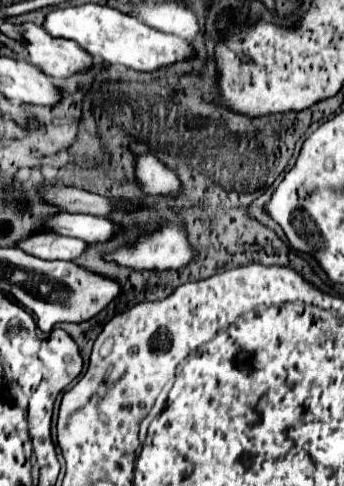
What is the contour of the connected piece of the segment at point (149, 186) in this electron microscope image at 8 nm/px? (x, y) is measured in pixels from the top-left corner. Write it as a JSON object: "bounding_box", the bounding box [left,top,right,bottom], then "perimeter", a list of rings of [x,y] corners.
{"bounding_box":[137,155,179,195],"perimeter":[[[145,155],[137,159],[137,175],[143,183],[143,191],[157,195],[157,193],[173,193],[179,191],[179,181],[175,173],[171,173],[165,165],[159,165],[155,157]]]}

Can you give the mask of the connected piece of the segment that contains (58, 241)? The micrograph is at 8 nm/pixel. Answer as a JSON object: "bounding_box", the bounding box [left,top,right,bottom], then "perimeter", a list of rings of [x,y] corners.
{"bounding_box":[19,233,89,261],"perimeter":[[[39,233],[35,237],[27,237],[19,243],[21,249],[25,249],[27,253],[35,255],[35,257],[43,257],[43,259],[63,259],[63,261],[73,261],[77,257],[81,257],[89,243],[85,243],[83,239],[75,239],[75,237],[61,237],[61,235],[49,235],[49,233]]]}

